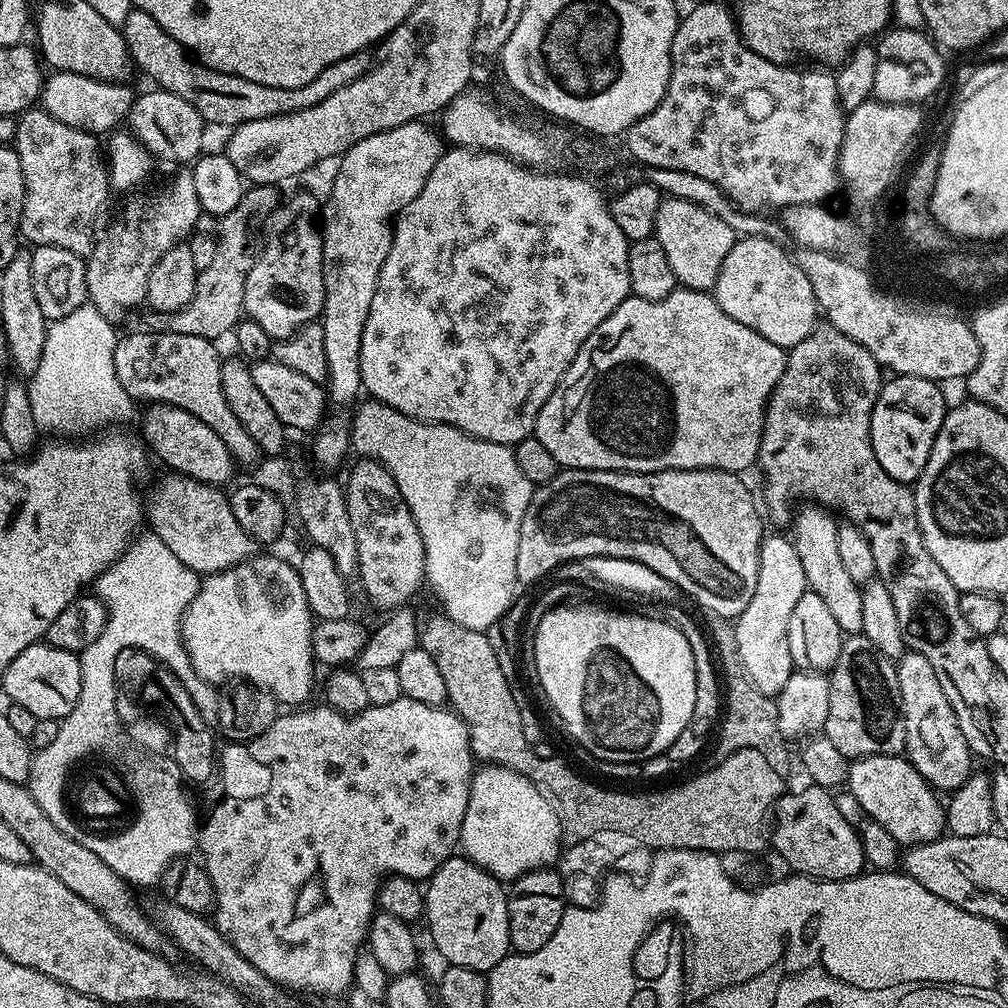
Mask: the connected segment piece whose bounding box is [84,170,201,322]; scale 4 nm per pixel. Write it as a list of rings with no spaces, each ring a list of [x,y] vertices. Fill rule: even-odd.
[[[180,170],[173,180],[168,180],[157,192],[148,192],[145,196],[129,195],[124,209],[117,214],[104,228],[104,233],[95,237],[92,253],[86,258],[86,286],[88,287],[88,300],[107,320],[119,322],[131,308],[145,303],[150,282],[150,270],[175,244],[187,241],[192,235],[198,218],[201,214],[198,193],[194,191],[194,178],[191,171]]]

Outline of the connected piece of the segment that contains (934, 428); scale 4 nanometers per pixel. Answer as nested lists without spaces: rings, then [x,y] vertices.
[[[893,375],[891,379],[889,384],[887,381],[881,387],[874,402],[870,422],[872,445],[874,454],[878,454],[878,462],[882,462],[882,470],[886,470],[890,478],[911,485],[919,480],[930,458],[930,450],[934,446],[934,438],[938,438],[946,407],[937,381],[904,375]]]

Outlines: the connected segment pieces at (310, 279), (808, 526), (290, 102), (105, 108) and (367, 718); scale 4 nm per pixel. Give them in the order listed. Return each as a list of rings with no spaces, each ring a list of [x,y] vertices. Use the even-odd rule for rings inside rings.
[[[308,192],[285,199],[271,214],[266,225],[268,237],[263,237],[256,265],[244,283],[244,316],[253,320],[273,342],[290,338],[302,326],[313,323],[324,310],[324,275],[322,274],[322,242],[324,237],[318,227],[318,200]]]
[[[811,502],[795,513],[790,525],[790,539],[794,550],[798,550],[798,558],[802,558],[802,570],[806,574],[808,591],[818,594],[822,602],[830,610],[834,622],[838,622],[841,633],[862,633],[862,594],[861,585],[850,578],[845,570],[838,550],[838,530],[840,524],[837,517],[829,509]]]
[[[132,8],[128,11],[122,31],[124,45],[128,47],[133,65],[139,71],[141,68],[156,83],[153,85],[157,89],[178,94],[178,98],[190,102],[190,106],[194,106],[194,110],[198,110],[198,114],[202,114],[202,118],[207,123],[235,126],[313,108],[318,106],[318,102],[330,98],[334,90],[342,90],[342,86],[367,74],[374,63],[373,57],[368,57],[369,53],[362,51],[326,66],[326,70],[322,70],[318,78],[306,82],[306,86],[301,88],[262,86],[262,82],[250,82],[234,74],[207,68],[205,64],[189,55],[177,40],[170,38],[170,34],[166,34],[166,30],[162,30],[162,26],[158,26],[158,22],[154,22],[154,18],[150,18],[150,14],[146,14],[141,8]]]
[[[53,71],[51,75],[40,90],[39,103],[43,111],[58,118],[58,122],[66,122],[66,126],[74,126],[83,132],[108,134],[127,121],[134,99],[134,92],[127,88],[127,83],[95,80],[73,72]]]
[[[403,694],[397,697],[397,700],[388,700],[385,704],[373,703],[353,716],[343,716],[327,706],[304,706],[299,710],[288,710],[285,716],[284,713],[277,715],[274,723],[260,736],[247,742],[225,743],[225,748],[223,745],[219,753],[218,768],[222,776],[224,772],[224,797],[213,806],[208,821],[205,824],[203,821],[198,828],[199,859],[208,871],[216,895],[214,923],[243,958],[258,966],[266,978],[284,990],[293,988],[296,992],[317,992],[320,996],[347,993],[354,984],[358,950],[365,947],[368,927],[378,911],[380,881],[385,876],[405,876],[417,882],[427,881],[436,873],[438,866],[442,866],[442,862],[449,860],[457,851],[474,771],[468,725],[451,707],[418,702]]]

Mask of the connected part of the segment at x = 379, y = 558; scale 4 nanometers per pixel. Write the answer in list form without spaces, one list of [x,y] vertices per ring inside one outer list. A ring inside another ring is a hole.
[[[367,458],[355,461],[348,481],[343,481],[344,501],[350,514],[350,526],[354,530],[354,542],[358,542],[358,581],[364,587],[368,600],[376,608],[395,610],[405,607],[408,599],[421,587],[425,587],[424,579],[424,547],[422,534],[418,534],[418,526],[394,482],[394,478],[377,462]]]

